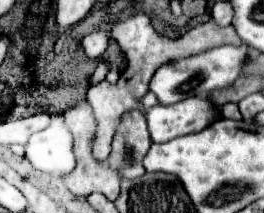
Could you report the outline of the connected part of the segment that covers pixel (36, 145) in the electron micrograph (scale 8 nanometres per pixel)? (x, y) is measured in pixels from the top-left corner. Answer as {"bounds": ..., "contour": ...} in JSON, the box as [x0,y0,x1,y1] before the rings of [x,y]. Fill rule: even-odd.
{"bounds":[24,116,74,176],"contour":[[[52,116],[50,126],[34,134],[24,148],[24,156],[34,168],[58,176],[74,168],[72,136],[62,120],[62,116]]]}

